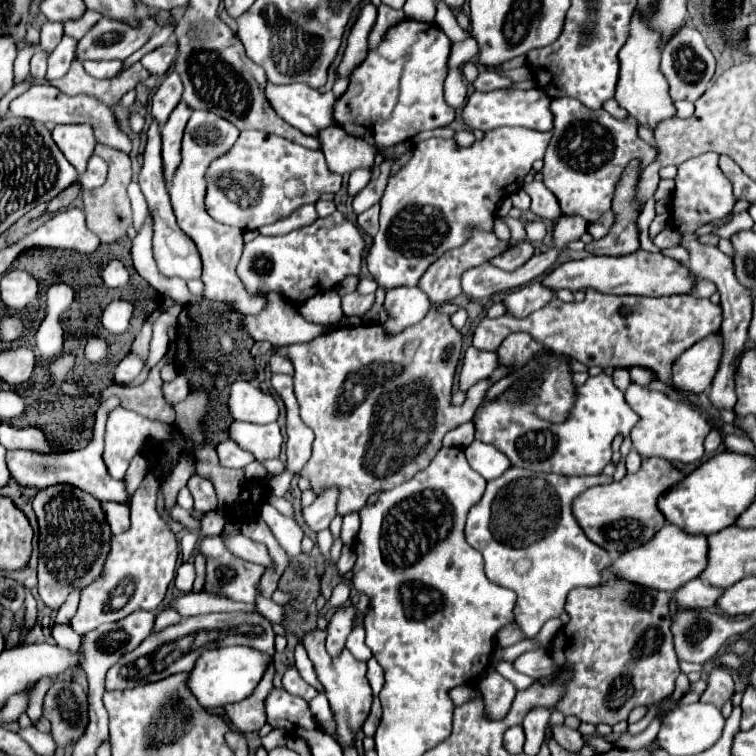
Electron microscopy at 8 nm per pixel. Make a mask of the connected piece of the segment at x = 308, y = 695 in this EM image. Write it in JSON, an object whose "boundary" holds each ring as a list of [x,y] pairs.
{"boundary":[[[294,666],[288,668],[288,672],[286,672],[284,678],[282,678],[282,684],[284,684],[284,690],[288,690],[290,694],[302,696],[304,700],[312,700],[312,698],[318,694],[316,688],[312,688],[310,684],[306,684],[306,682],[302,680],[302,676],[298,674],[298,670],[296,670]]]}

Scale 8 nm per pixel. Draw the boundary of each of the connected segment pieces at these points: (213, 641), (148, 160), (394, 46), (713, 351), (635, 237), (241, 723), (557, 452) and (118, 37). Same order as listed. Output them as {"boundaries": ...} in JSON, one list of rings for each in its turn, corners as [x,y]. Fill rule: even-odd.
{"boundaries":[[[[218,612],[218,614],[202,614],[184,618],[180,624],[170,626],[158,634],[148,636],[136,650],[122,656],[118,664],[114,664],[106,676],[106,690],[124,690],[134,688],[148,682],[164,680],[172,674],[186,672],[194,666],[196,658],[212,648],[226,646],[250,646],[268,656],[274,656],[274,630],[270,620],[266,620],[258,612]]],[[[152,120],[150,128],[148,128],[148,142],[146,142],[146,150],[144,150],[144,164],[140,170],[140,188],[142,194],[148,202],[148,208],[152,212],[154,218],[154,242],[152,242],[152,250],[154,250],[154,260],[158,262],[158,270],[164,276],[180,276],[184,280],[194,280],[202,276],[202,260],[198,254],[196,244],[178,228],[176,218],[174,218],[174,210],[170,204],[170,194],[168,194],[168,184],[164,180],[164,162],[160,156],[160,148],[162,148],[162,136],[160,136],[160,124],[156,124],[156,120]]],[[[404,20],[390,28],[380,48],[368,52],[368,58],[352,72],[348,90],[336,100],[334,118],[338,126],[376,148],[394,146],[422,130],[448,126],[456,116],[456,110],[442,96],[448,54],[450,40],[436,24]]],[[[720,334],[706,336],[682,352],[672,366],[672,388],[680,394],[702,394],[712,384],[722,356]]],[[[632,160],[628,168],[624,168],[624,176],[618,180],[614,198],[612,198],[612,212],[614,212],[614,224],[608,230],[608,234],[600,240],[594,240],[586,246],[586,252],[598,254],[598,256],[628,256],[640,248],[640,230],[638,230],[638,216],[642,212],[642,202],[636,200],[636,188],[640,184],[640,160]]],[[[274,662],[268,664],[266,674],[262,676],[260,684],[256,686],[256,690],[244,698],[242,702],[230,704],[224,708],[224,716],[226,720],[238,728],[238,732],[246,734],[246,732],[256,732],[266,724],[266,716],[264,716],[264,698],[268,696],[268,692],[274,688],[272,680],[274,680]]],[[[598,374],[576,388],[578,400],[564,424],[540,420],[528,404],[518,404],[518,392],[508,390],[508,396],[484,404],[476,416],[476,440],[496,446],[508,456],[512,466],[534,472],[556,472],[562,476],[596,476],[612,458],[612,440],[616,434],[630,434],[638,416],[630,410],[624,394],[612,384],[612,378]],[[596,464],[596,468],[592,468]]],[[[152,16],[140,18],[140,24],[120,24],[120,20],[100,20],[76,48],[80,60],[126,60],[140,50],[156,30]]]]}

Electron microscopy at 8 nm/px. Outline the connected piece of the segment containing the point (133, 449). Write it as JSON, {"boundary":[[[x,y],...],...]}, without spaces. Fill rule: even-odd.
{"boundary":[[[119,406],[115,408],[108,416],[106,422],[105,432],[105,444],[104,452],[102,454],[102,460],[110,472],[112,478],[116,480],[124,480],[126,476],[126,470],[128,470],[128,464],[130,460],[140,452],[142,444],[146,438],[156,438],[156,440],[168,440],[172,436],[172,424],[164,424],[164,422],[154,422],[154,420],[148,420],[136,412],[129,412],[126,409]],[[138,418],[138,422],[136,422]]]}

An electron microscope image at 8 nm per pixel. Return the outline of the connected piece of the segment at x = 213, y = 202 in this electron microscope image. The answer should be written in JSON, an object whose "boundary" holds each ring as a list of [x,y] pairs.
{"boundary":[[[256,130],[240,132],[232,150],[210,164],[206,180],[206,212],[240,230],[258,230],[288,218],[296,208],[314,204],[324,192],[336,194],[342,186],[342,176],[328,170],[320,150],[308,150],[276,134]]]}

